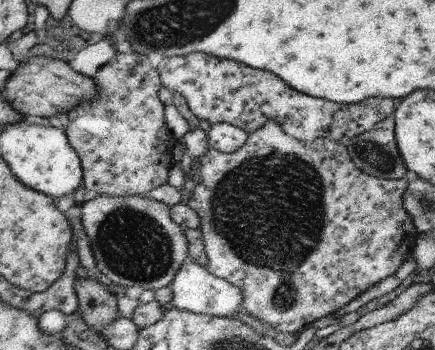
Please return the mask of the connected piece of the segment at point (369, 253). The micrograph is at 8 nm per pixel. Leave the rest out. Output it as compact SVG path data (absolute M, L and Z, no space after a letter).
M265 118L233 154L207 148L195 160L193 180L195 188L189 192L187 206L199 216L199 232L207 256L205 268L241 290L241 312L281 334L299 334L317 318L331 316L379 280L393 276L417 238L403 208L409 178L373 178L353 166L345 142L315 140L301 144L275 118Z

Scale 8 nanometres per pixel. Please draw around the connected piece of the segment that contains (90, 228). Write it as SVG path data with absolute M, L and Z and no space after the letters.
M97 196L93 200L87 200L81 204L81 226L87 234L91 254L95 258L95 270L101 272L111 284L117 284L121 288L125 286L137 286L141 290L155 292L161 286L169 286L175 272L185 264L187 260L187 240L183 234L183 228L175 224L169 218L169 208L161 202L139 198L139 196Z

